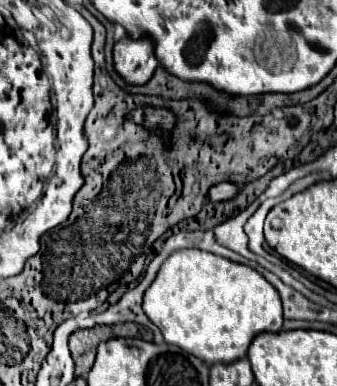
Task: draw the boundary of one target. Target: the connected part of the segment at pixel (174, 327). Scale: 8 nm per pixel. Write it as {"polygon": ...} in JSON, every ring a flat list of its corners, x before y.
{"polygon":[[197,249,175,251,161,265,155,281,145,291,143,311,151,319,151,323,155,323,161,329,163,339,167,343,183,347,185,351,191,351,191,355,203,359,207,365,233,363,243,359,255,335,265,331,277,333,281,331,281,323,283,323,279,293,263,275,259,275,251,267,231,263,219,255,197,251]]}

